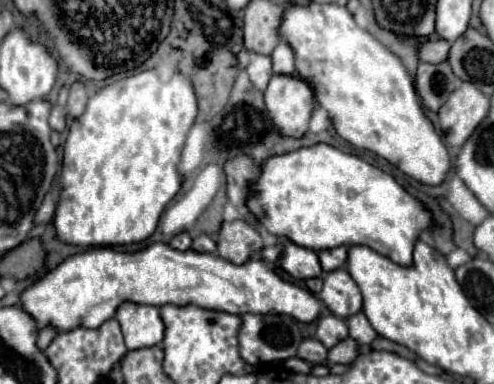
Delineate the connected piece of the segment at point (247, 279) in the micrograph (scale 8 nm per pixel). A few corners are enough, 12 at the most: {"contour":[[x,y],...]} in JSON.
{"contour":[[154,243],[66,257],[20,295],[38,329],[96,329],[124,301],[224,313],[322,303],[258,257]]}

